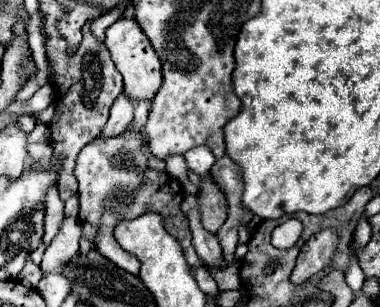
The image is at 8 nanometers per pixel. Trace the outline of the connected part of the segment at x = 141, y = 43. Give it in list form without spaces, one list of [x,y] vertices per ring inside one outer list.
[[[134,17],[118,19],[114,25],[110,25],[106,29],[104,45],[108,47],[116,69],[124,77],[124,93],[128,93],[132,99],[152,101],[152,97],[156,95],[156,91],[162,83],[162,67],[160,67],[160,59],[158,59],[156,51],[150,45],[150,39],[144,35],[138,21]]]

